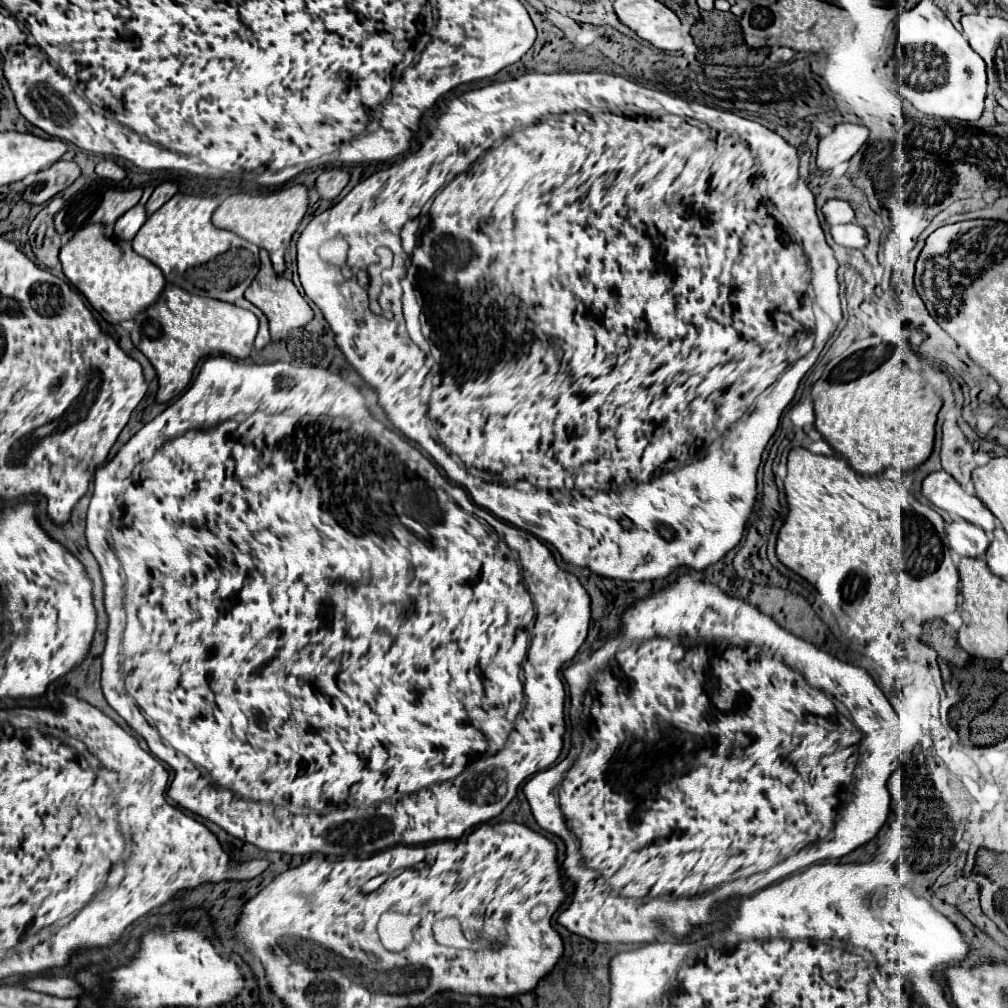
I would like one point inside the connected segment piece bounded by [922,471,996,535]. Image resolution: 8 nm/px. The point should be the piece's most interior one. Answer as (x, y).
(942, 489)

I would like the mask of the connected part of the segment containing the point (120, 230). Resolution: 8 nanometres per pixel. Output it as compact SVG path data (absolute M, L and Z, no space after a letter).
M144 205L132 207L132 211L126 211L114 225L114 237L118 241L132 241L132 237L138 233L138 229L146 221L146 209Z

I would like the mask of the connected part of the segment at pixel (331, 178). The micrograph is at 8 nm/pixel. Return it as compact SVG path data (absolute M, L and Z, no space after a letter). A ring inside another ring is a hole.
M332 169L332 171L324 171L322 175L318 175L316 179L316 189L320 193L322 199L334 199L348 183L348 173L340 171L340 169Z

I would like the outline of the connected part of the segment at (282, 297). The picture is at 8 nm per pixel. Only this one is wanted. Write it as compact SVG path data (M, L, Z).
M266 249L260 251L260 271L256 275L256 279L252 281L252 285L246 289L244 297L256 305L270 321L270 335L272 335L272 341L280 341L284 339L292 329L296 327L302 327L306 325L308 321L312 321L314 313L310 309L310 305L306 303L306 299L298 293L296 285L280 275L276 275L276 271L272 269L272 261L270 261L270 255Z

